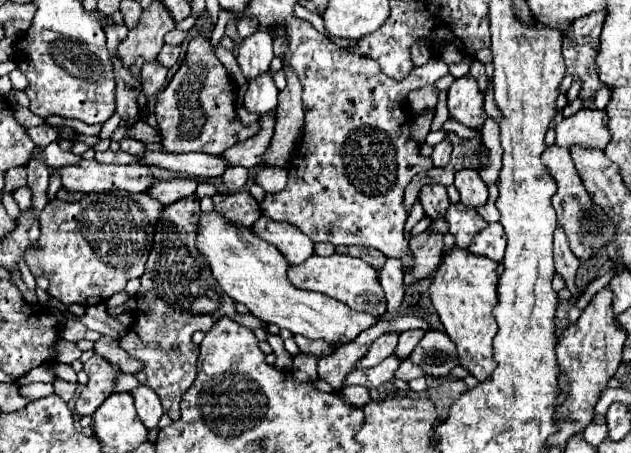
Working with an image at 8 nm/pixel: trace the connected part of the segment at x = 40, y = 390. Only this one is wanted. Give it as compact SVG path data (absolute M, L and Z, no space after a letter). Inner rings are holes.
M33 382L33 384L21 386L19 392L21 392L21 396L25 396L25 398L29 398L29 400L39 400L39 398L45 398L45 396L53 394L53 384Z

